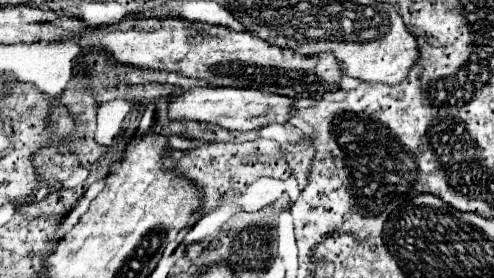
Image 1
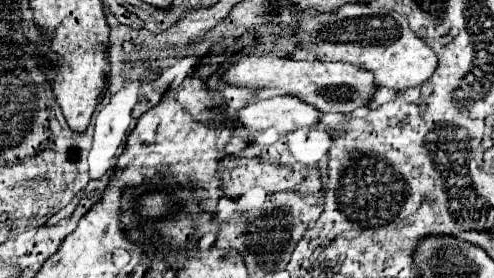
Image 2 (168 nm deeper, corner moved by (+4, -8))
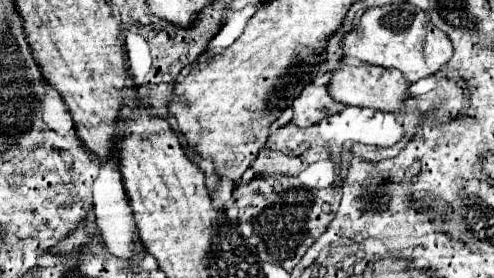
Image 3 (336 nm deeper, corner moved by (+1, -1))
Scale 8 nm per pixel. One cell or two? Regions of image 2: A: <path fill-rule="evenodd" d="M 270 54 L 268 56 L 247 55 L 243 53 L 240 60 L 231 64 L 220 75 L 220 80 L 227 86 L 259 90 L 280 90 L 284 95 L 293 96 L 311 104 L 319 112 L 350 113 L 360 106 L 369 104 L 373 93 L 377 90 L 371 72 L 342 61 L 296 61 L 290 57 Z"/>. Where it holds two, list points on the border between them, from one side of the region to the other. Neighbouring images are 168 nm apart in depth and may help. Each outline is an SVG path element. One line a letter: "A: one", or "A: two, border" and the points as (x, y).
A: one

